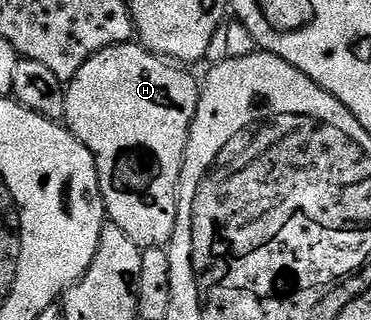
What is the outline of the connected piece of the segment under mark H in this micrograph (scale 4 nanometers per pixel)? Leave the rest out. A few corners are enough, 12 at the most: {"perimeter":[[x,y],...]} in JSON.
{"perimeter":[[131,42],[66,84],[109,223],[166,248],[200,91]]}

